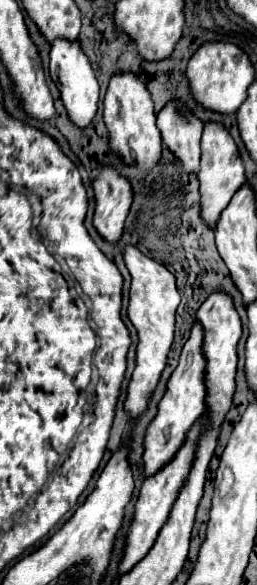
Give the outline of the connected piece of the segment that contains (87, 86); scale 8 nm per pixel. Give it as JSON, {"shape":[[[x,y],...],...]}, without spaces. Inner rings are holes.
{"shape":[[[56,40],[52,44],[52,50],[50,50],[50,76],[54,80],[54,84],[58,86],[60,90],[60,96],[62,96],[62,102],[64,102],[64,108],[68,112],[68,118],[74,126],[78,126],[80,130],[88,128],[96,110],[98,110],[98,82],[96,82],[96,76],[92,72],[92,66],[88,64],[82,48],[78,42],[74,44],[68,44],[64,40]]]}

